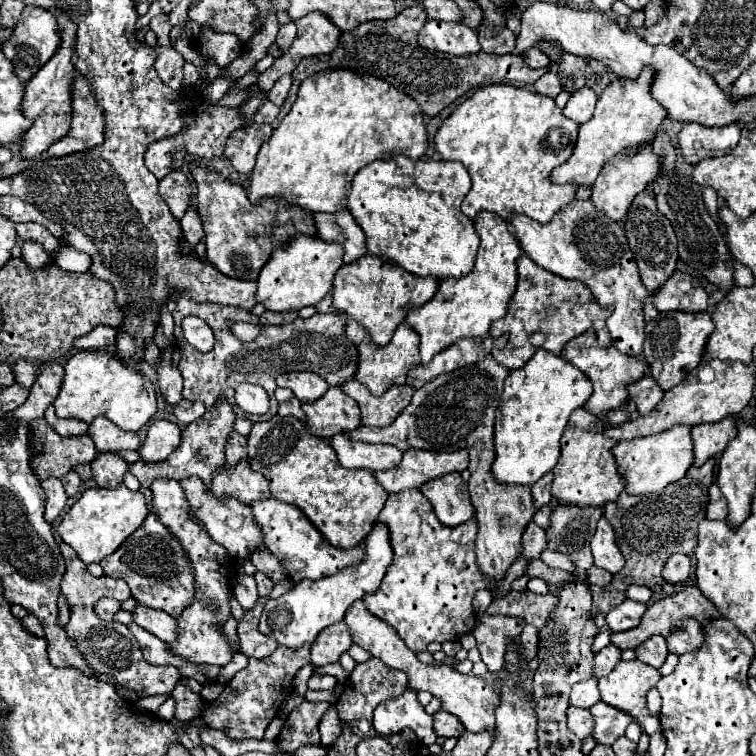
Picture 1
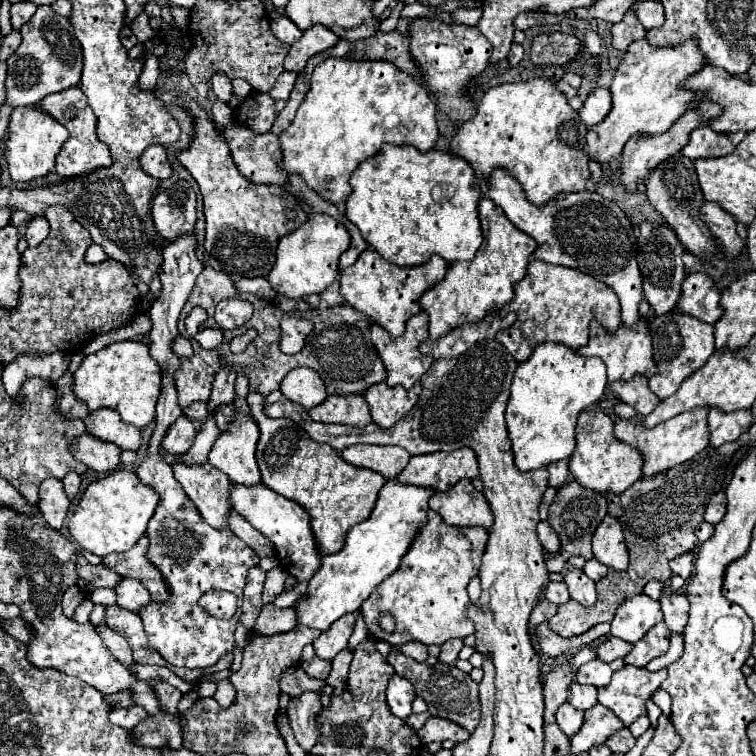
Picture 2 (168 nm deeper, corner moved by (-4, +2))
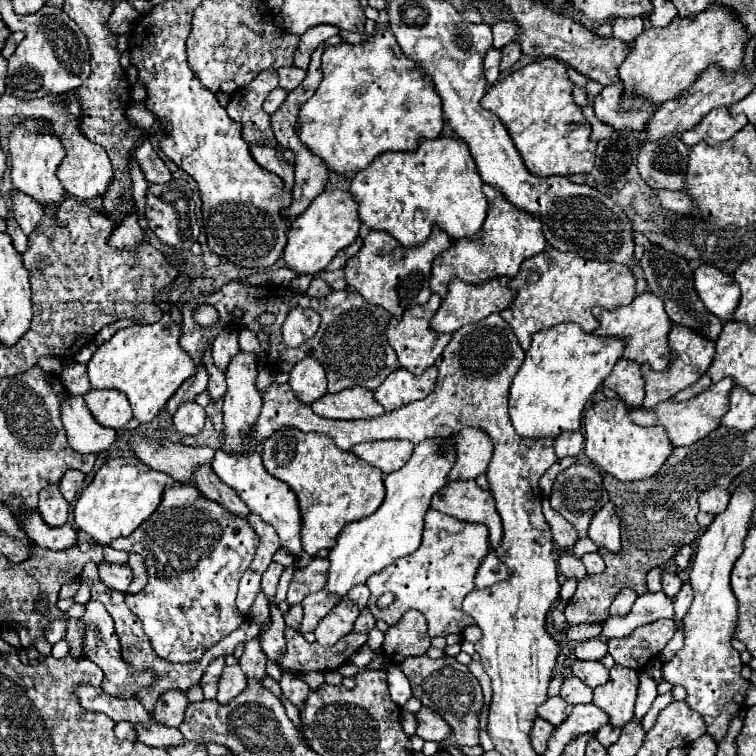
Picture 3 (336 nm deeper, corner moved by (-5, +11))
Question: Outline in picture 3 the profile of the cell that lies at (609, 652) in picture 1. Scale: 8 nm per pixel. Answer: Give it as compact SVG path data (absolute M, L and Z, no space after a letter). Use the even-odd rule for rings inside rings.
M573 662L573 674L583 680L589 688L597 688L609 680L609 670L601 662Z

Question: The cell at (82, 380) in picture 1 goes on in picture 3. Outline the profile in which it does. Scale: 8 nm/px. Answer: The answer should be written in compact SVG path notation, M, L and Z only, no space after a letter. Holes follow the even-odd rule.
M169 312L151 326L129 326L119 330L111 340L103 342L93 354L89 368L91 388L117 388L127 394L133 416L141 422L151 422L177 388L195 376L195 362L181 348L181 324L173 322Z

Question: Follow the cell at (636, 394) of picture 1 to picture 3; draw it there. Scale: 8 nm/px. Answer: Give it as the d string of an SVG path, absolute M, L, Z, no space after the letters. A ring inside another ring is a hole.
M621 358L615 364L613 372L607 376L607 380L603 382L605 388L615 390L617 396L633 408L641 406L643 398L645 398L645 388L643 388L643 378L641 378L639 368L641 366L637 362Z

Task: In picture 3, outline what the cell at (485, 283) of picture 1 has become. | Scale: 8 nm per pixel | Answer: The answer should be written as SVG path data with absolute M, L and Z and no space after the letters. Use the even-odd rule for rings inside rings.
M489 184L483 186L483 192L489 198L489 214L483 228L471 238L453 240L447 252L439 254L433 260L431 290L439 296L447 294L447 284L451 278L461 278L465 282L483 282L495 276L515 276L523 260L539 254L545 248L541 220L535 214L519 210L497 188Z

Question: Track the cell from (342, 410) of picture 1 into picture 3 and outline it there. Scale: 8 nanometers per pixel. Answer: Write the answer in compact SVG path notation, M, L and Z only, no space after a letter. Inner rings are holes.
M359 386L337 394L325 394L317 402L313 402L311 408L323 418L339 418L339 420L375 418L385 414L383 406L373 398L373 392Z

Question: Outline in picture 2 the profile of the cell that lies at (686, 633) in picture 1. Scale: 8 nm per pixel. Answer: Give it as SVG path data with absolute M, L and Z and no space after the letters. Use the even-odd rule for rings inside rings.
M674 593L674 595L662 597L660 603L664 611L664 623L668 625L668 629L676 635L682 635L688 625L688 611L690 611L686 597L680 593Z

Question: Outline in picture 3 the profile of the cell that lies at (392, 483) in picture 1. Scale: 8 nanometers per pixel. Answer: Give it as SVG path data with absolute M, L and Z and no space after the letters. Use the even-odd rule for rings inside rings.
M463 428L451 440L457 450L455 466L449 472L449 480L471 480L487 472L487 464L493 456L491 436L479 428Z

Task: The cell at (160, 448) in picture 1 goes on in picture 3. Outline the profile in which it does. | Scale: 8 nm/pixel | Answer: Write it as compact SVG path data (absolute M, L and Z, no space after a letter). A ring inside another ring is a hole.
M185 402L173 414L173 424L181 434L199 434L205 426L205 408L197 402Z

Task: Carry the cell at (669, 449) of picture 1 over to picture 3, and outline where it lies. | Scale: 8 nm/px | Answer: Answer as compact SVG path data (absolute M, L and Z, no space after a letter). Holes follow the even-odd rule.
M723 378L721 382L713 384L709 390L701 392L699 396L687 400L687 402L673 402L673 400L667 400L667 402L661 402L657 404L655 408L633 408L631 410L631 420L639 426L665 426L667 434L671 436L671 442L673 446L691 446L693 442L709 436L715 428L719 428L721 424L721 418L723 418L723 412L727 412L727 406L729 406L729 394L733 390L735 382L733 378Z

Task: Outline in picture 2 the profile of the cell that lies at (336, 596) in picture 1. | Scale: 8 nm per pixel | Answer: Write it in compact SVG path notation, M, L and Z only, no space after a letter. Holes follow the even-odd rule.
M390 479L382 487L370 517L348 531L344 549L322 557L322 567L308 581L306 595L292 607L298 615L298 625L326 631L342 615L358 611L370 593L398 569L418 527L426 523L428 499L432 493L434 489L402 485L396 479Z

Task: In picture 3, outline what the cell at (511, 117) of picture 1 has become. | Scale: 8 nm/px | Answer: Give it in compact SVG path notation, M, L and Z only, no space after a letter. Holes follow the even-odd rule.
M545 58L543 62L531 62L499 80L481 100L481 106L495 112L507 126L507 132L513 138L527 170L535 176L587 174L593 168L597 144L591 140L591 124L585 120L581 108L573 100L573 88L575 86L567 76L567 66L555 58Z

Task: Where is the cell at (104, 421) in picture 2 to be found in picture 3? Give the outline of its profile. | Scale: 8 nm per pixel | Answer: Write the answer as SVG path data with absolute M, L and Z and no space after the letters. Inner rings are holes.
M89 390L83 398L101 426L121 430L133 418L129 400L119 390Z

